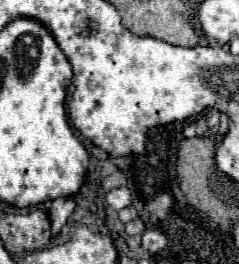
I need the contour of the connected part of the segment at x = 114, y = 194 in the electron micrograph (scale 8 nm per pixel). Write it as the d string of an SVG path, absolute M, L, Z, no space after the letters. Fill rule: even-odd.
M120 186L120 188L114 188L106 194L106 202L114 208L114 210L122 210L126 206L132 204L132 194L126 186Z

